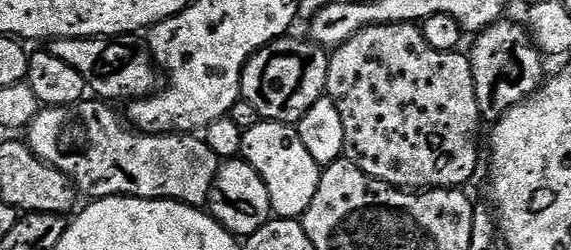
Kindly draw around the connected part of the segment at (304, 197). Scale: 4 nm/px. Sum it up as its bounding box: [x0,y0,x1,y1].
[242,120,323,219]

